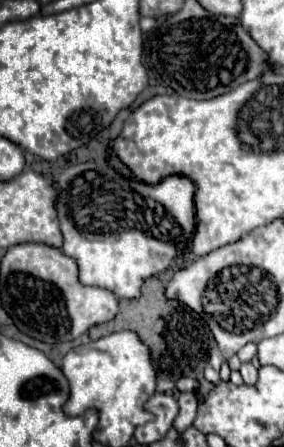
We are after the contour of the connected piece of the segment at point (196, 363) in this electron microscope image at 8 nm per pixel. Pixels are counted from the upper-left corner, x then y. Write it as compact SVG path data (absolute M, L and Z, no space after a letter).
M150 277L144 281L142 285L142 295L138 299L120 299L120 309L116 313L116 317L106 323L104 327L104 333L112 333L112 331L122 331L122 329L128 329L128 331L134 331L140 341L144 345L148 345L150 349L150 361L152 361L152 367L156 371L156 377L158 379L170 379L170 381L176 381L180 377L198 377L200 369L206 365L208 361L208 355L210 355L210 347L214 345L214 339L212 339L212 333L208 329L208 325L196 315L192 313L192 309L188 309L186 305L180 305L180 301L168 301L164 297L164 283L158 279L158 277Z

